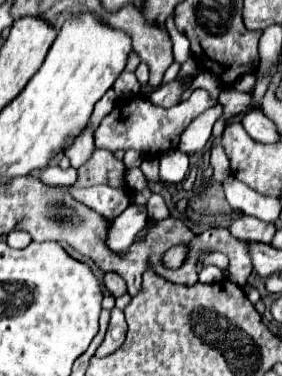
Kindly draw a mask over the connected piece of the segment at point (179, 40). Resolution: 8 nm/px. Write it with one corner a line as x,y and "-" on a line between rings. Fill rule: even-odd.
170,16
166,20
165,27
172,41
174,60
182,64
189,58
193,57
192,51
190,49
190,42
186,36
183,36
182,33
177,30
173,16

